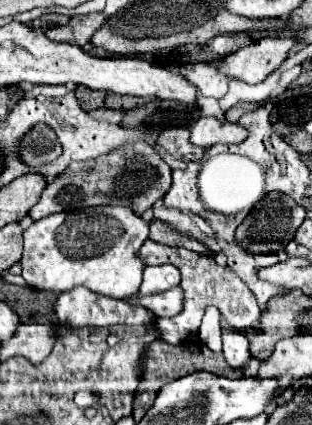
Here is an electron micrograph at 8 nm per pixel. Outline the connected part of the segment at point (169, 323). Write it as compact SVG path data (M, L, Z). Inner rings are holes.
M145 240L145 244L139 248L137 256L143 260L145 266L149 266L149 264L173 264L181 272L181 288L183 288L183 296L185 296L183 310L173 318L161 318L161 322L159 322L161 340L165 340L169 344L181 344L191 334L197 334L197 330L201 326L201 318L203 318L205 308L209 304L217 306L221 316L225 318L225 322L241 332L251 330L259 322L261 310L257 306L253 292L245 286L245 282L241 278L237 278L233 274L233 270L217 264L213 256L197 254L197 252L191 252L185 248L171 248L165 244L157 244L153 240Z

